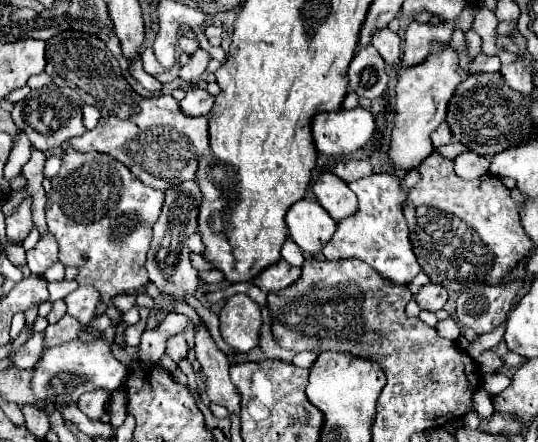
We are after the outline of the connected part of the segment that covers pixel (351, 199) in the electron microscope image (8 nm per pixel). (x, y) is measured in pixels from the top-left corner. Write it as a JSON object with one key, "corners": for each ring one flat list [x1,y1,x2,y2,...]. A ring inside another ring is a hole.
{"corners":[[326,172,318,178,318,182,312,186,318,204,324,206,324,210,334,218,334,222,342,222,348,216,354,216,358,210,356,194,348,188,344,180,334,176,332,172]]}

